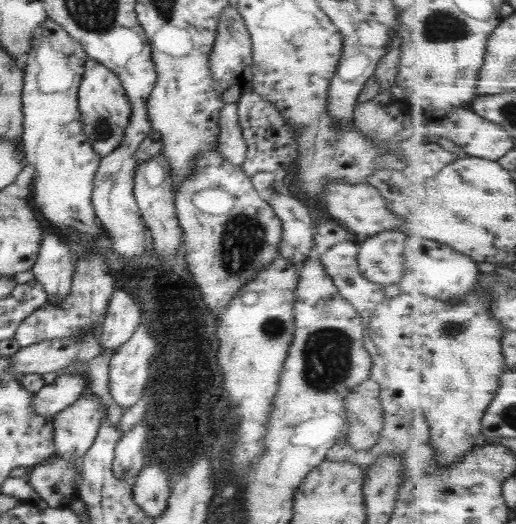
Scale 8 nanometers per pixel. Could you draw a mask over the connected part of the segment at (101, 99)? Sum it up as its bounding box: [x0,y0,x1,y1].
[77,58,131,157]

